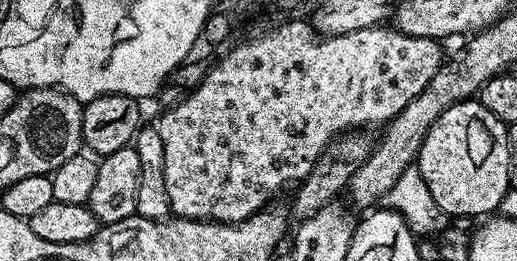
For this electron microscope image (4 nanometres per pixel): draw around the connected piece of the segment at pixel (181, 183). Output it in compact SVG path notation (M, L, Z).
M288 20L286 24L272 27L262 34L255 34L252 40L244 39L230 52L218 57L207 75L190 89L178 104L170 105L164 111L167 113L157 121L161 146L165 146L165 187L169 190L172 213L185 220L214 220L216 224L239 224L253 214L263 211L274 201L271 199L278 192L303 183L303 179L313 170L317 158L321 158L323 151L331 145L336 136L352 130L370 129L370 124L386 125L398 112L405 110L405 106L409 106L409 102L413 102L417 94L421 94L421 90L429 86L429 78L433 78L433 74L437 74L439 67L445 63L445 55L443 56L439 48L442 47L438 40L410 36L394 26L376 26L340 36L320 38L314 27L303 20Z

